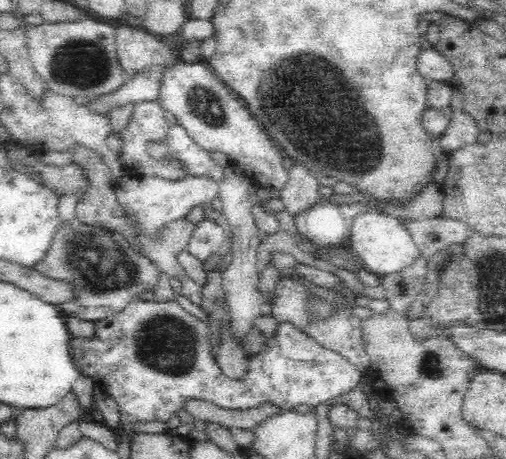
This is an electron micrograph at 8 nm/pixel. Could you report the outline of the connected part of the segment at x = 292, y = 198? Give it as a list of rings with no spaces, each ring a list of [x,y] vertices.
[[[295,163],[293,169],[289,171],[289,181],[287,181],[285,189],[279,191],[279,197],[285,203],[287,215],[291,219],[297,219],[307,209],[317,205],[321,201],[321,195],[319,195],[321,185],[323,185],[323,181],[315,173],[303,169],[301,165]]]

